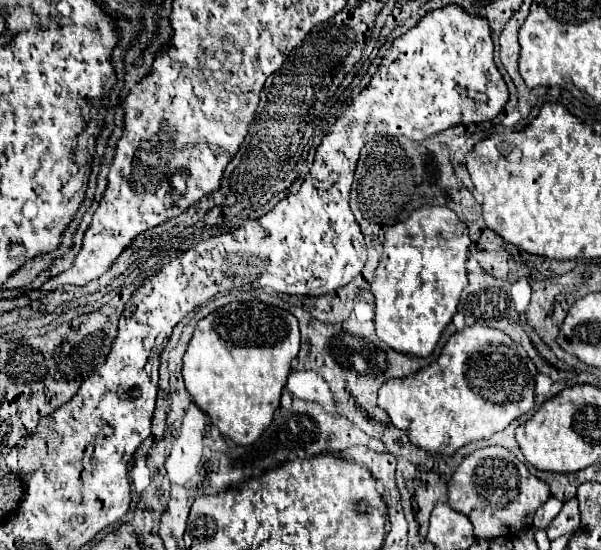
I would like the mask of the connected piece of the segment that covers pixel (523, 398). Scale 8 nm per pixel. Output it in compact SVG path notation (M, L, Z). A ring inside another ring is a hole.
M474 324L474 326L464 328L462 332L452 334L452 336L450 336L450 340L448 340L448 342L446 342L446 346L444 346L444 350L442 350L440 358L437 358L437 360L432 362L430 365L422 368L422 370L418 370L416 374L406 376L406 378L400 378L400 380L388 380L388 382L384 382L384 384L382 384L382 388L380 388L380 392L378 392L378 406L380 406L380 408L384 408L384 410L388 412L390 420L392 420L392 424L394 424L396 428L400 428L400 430L404 430L404 432L408 434L408 438L410 438L410 442L412 442L412 444L416 444L418 448L424 448L424 450L428 450L428 452L448 454L448 456L452 456L458 448L462 448L462 446L466 446L466 444L470 444L470 442L474 442L474 440L484 440L484 438L490 438L494 432L504 430L504 428L506 428L512 420L516 420L518 416L522 416L522 414L530 412L530 410L532 410L532 406L534 406L534 386L536 386L536 374L538 374L538 370L536 370L534 362L528 358L526 350L524 350L520 344L516 344L516 342L514 342L508 334L504 334L502 330L496 330L496 328L488 328L488 326Z

